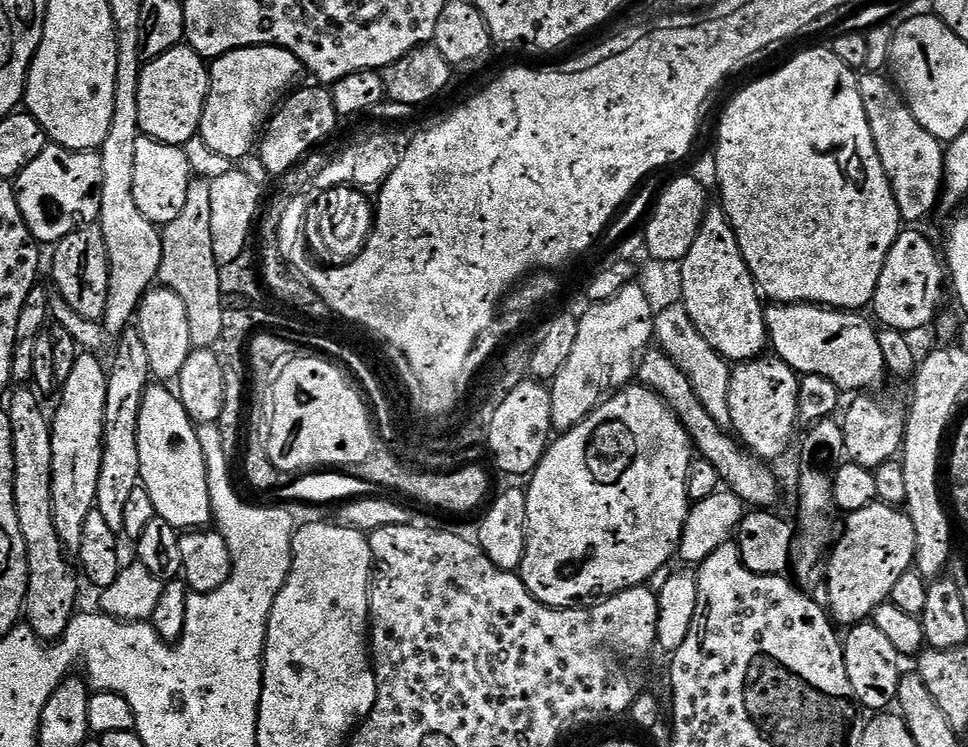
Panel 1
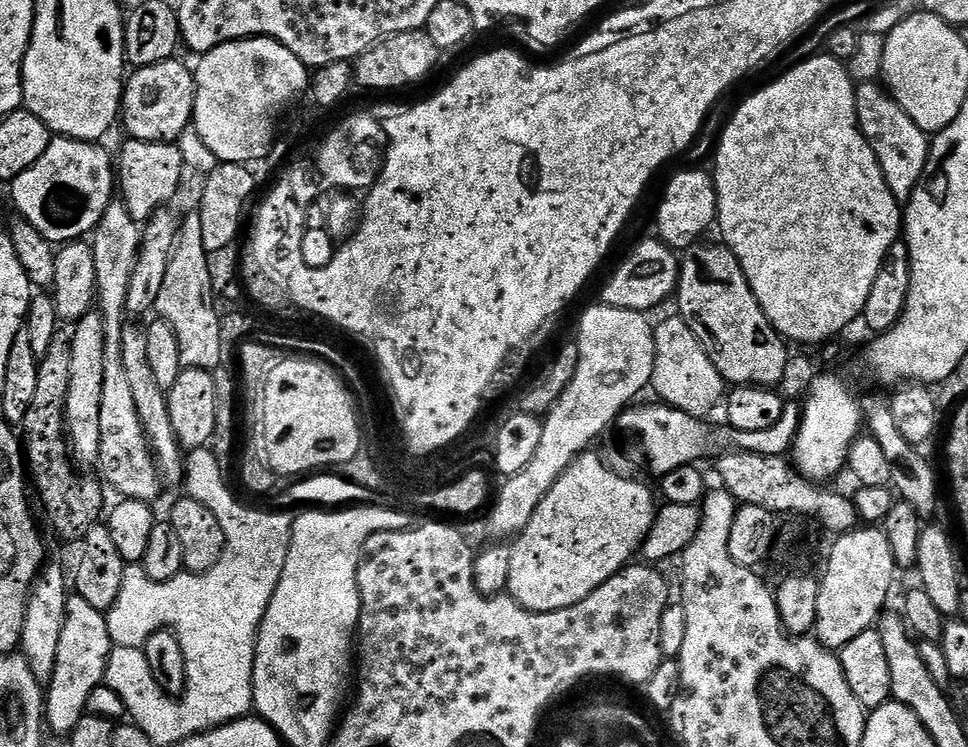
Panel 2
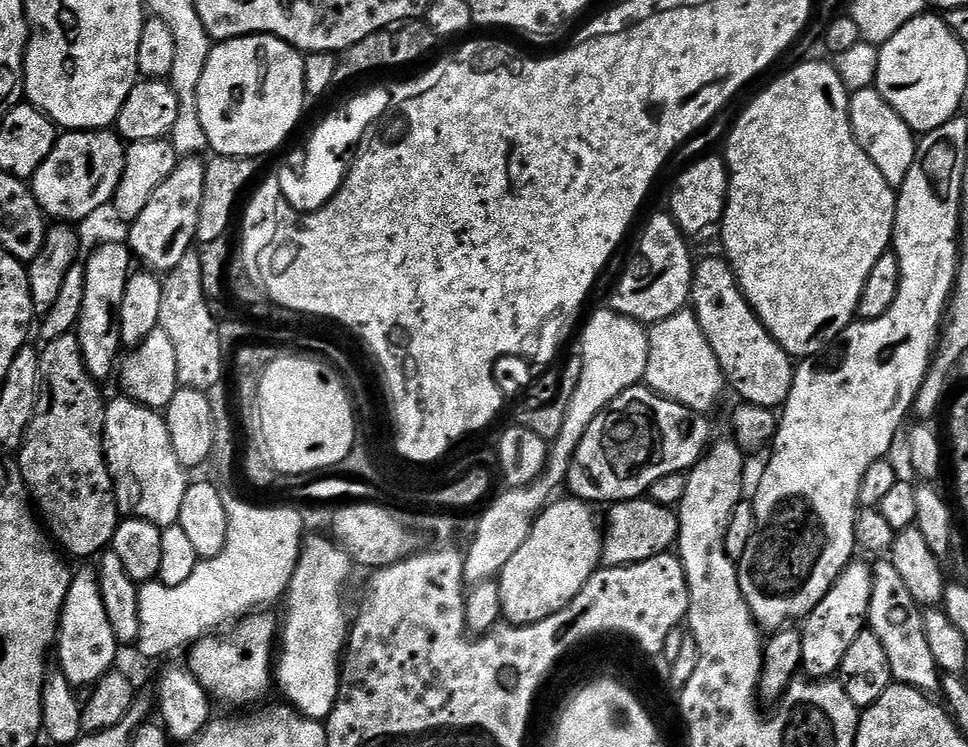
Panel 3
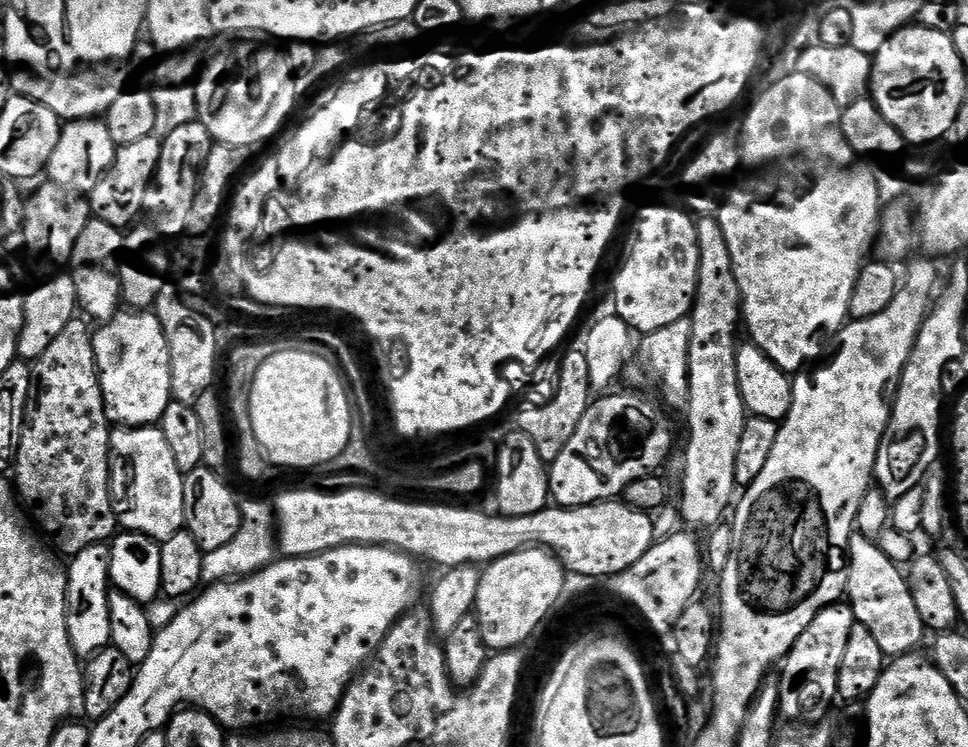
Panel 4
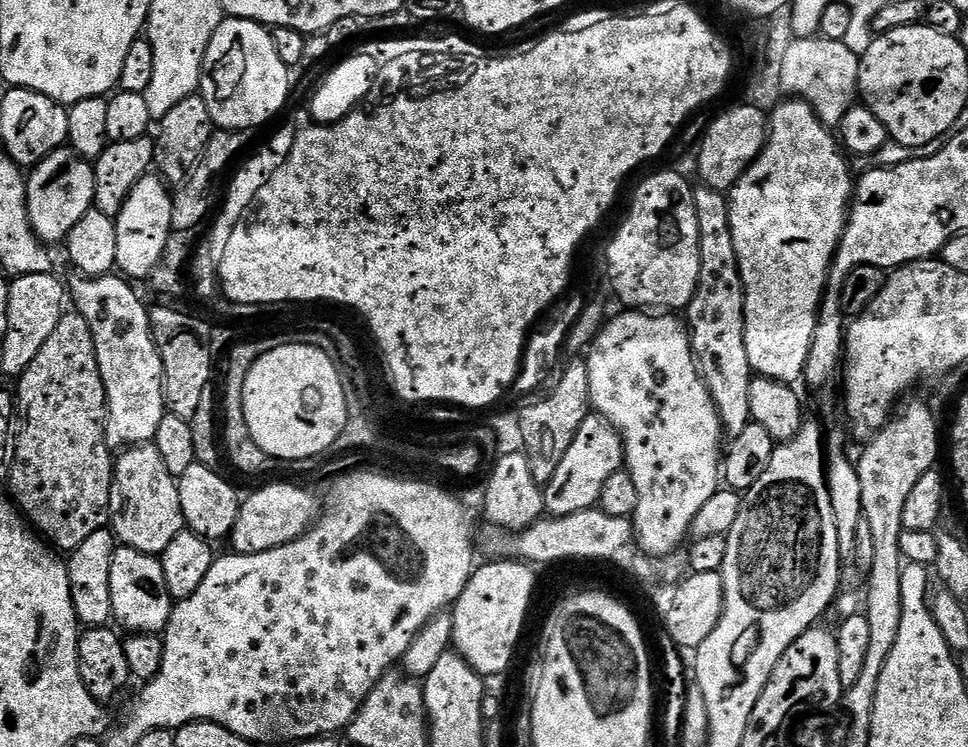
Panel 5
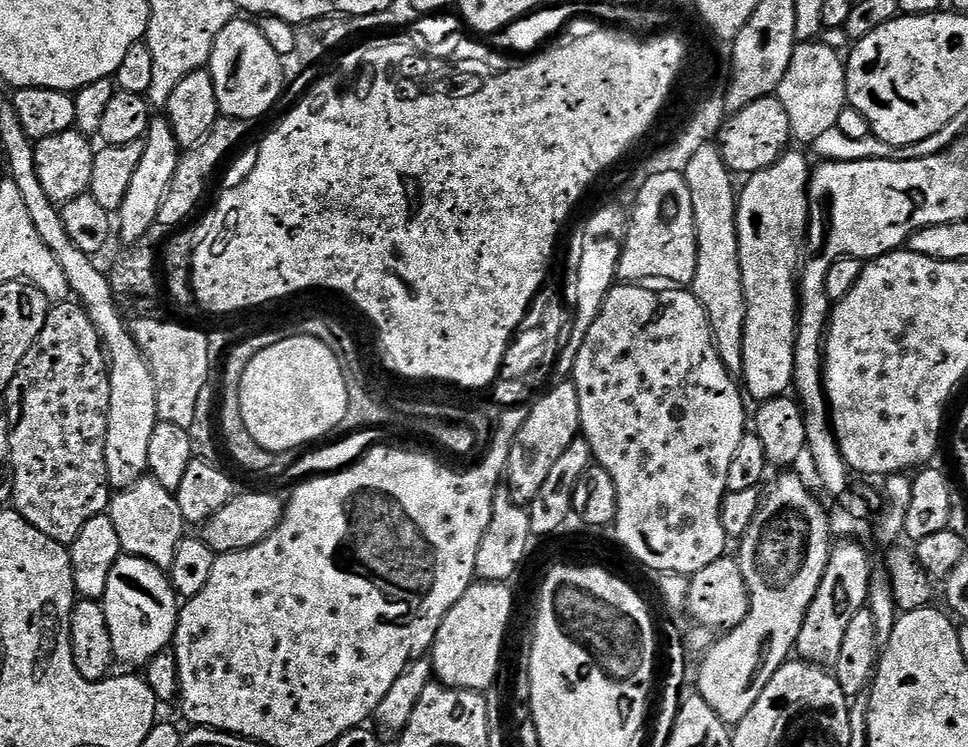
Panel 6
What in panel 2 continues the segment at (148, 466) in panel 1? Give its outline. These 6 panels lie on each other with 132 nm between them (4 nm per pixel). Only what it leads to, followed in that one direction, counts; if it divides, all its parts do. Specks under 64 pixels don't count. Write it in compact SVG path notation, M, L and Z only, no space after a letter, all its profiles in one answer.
M125 323L122 330L122 366L126 366L126 379L130 381L130 391L138 406L138 418L142 418L142 426L152 445L152 455L156 457L156 467L165 481L183 485L186 480L186 456L180 443L176 440L174 426L170 426L170 410L165 389L158 386L154 378L154 370L150 370L150 362L146 354L148 333L143 327L135 328L135 323Z

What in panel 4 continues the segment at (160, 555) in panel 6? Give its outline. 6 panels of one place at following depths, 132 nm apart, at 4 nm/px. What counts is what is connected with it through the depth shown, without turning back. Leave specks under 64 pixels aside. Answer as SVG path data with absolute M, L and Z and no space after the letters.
M158 426L151 428L112 428L111 451L132 467L128 497L118 504L118 524L123 531L146 534L158 541L169 540L184 528L184 477Z

